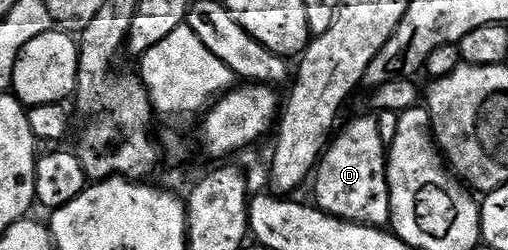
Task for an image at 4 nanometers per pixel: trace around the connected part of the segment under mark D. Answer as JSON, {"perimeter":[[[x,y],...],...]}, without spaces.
{"perimeter":[[[374,113],[364,118],[355,118],[343,131],[332,137],[328,147],[320,158],[317,169],[313,174],[315,182],[315,198],[319,209],[326,214],[333,214],[344,218],[347,222],[362,222],[364,226],[386,227],[391,220],[391,197],[387,183],[387,155],[388,147],[381,140],[379,119]]]}

